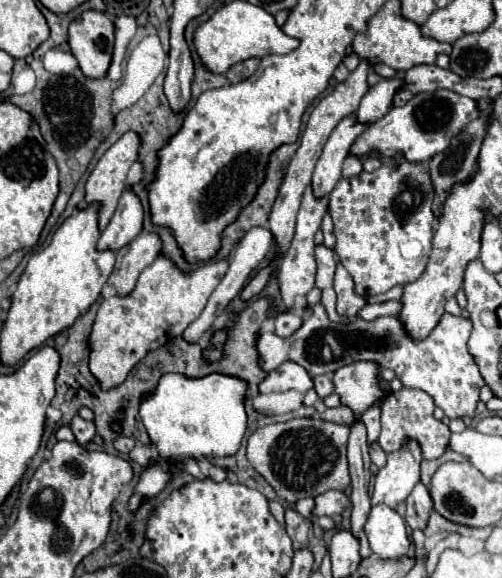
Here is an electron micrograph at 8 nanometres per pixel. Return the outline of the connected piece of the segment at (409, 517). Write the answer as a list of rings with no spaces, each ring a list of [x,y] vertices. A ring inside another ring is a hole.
[[[418,483],[416,489],[412,491],[412,495],[406,499],[406,523],[410,525],[410,529],[420,529],[424,531],[428,525],[428,517],[432,513],[432,499],[428,495],[428,489]]]

